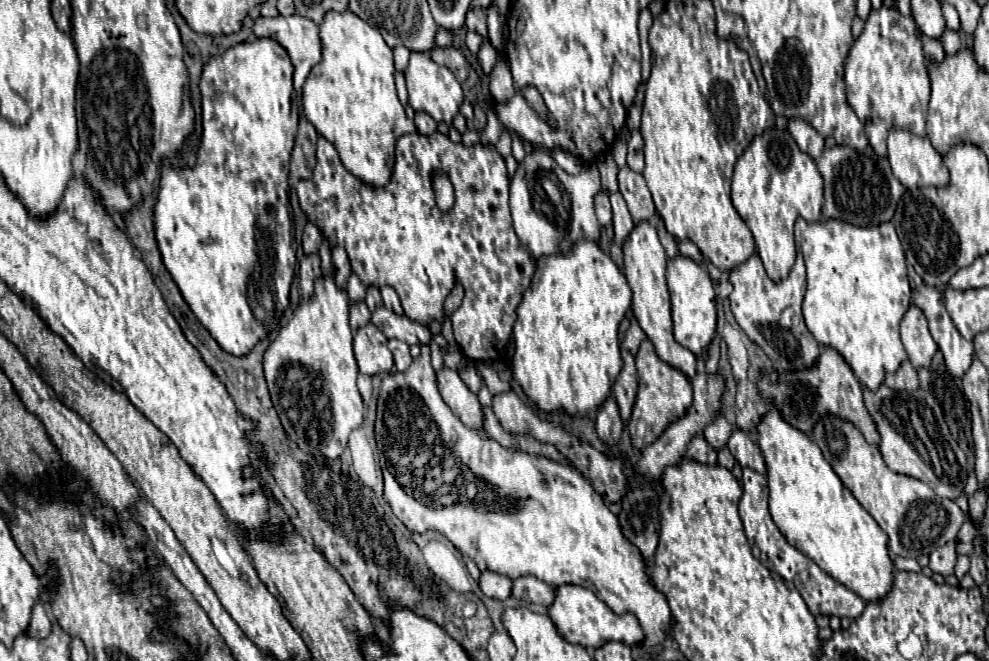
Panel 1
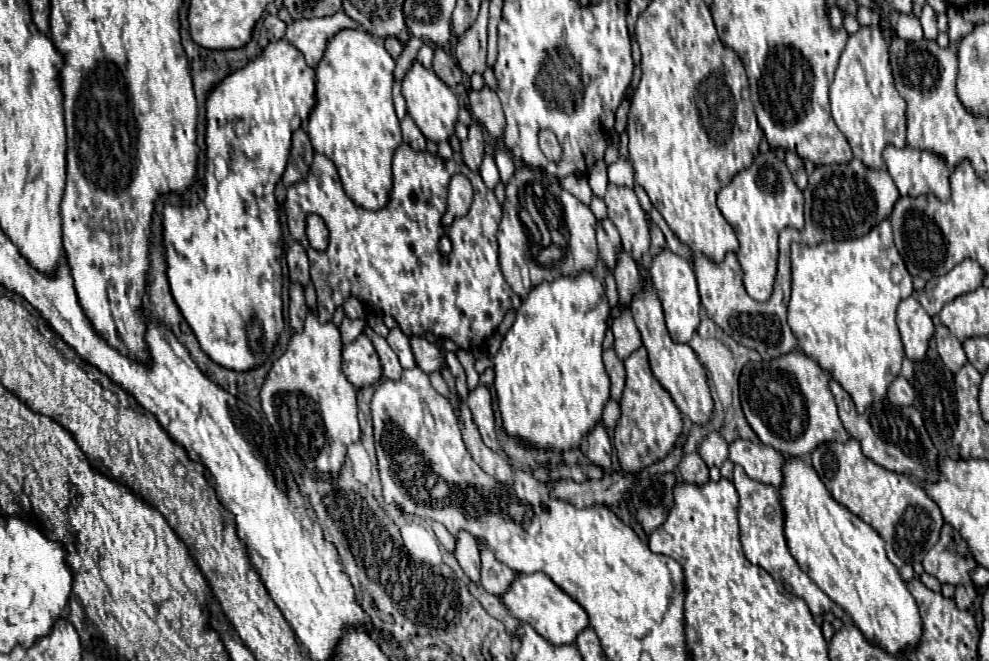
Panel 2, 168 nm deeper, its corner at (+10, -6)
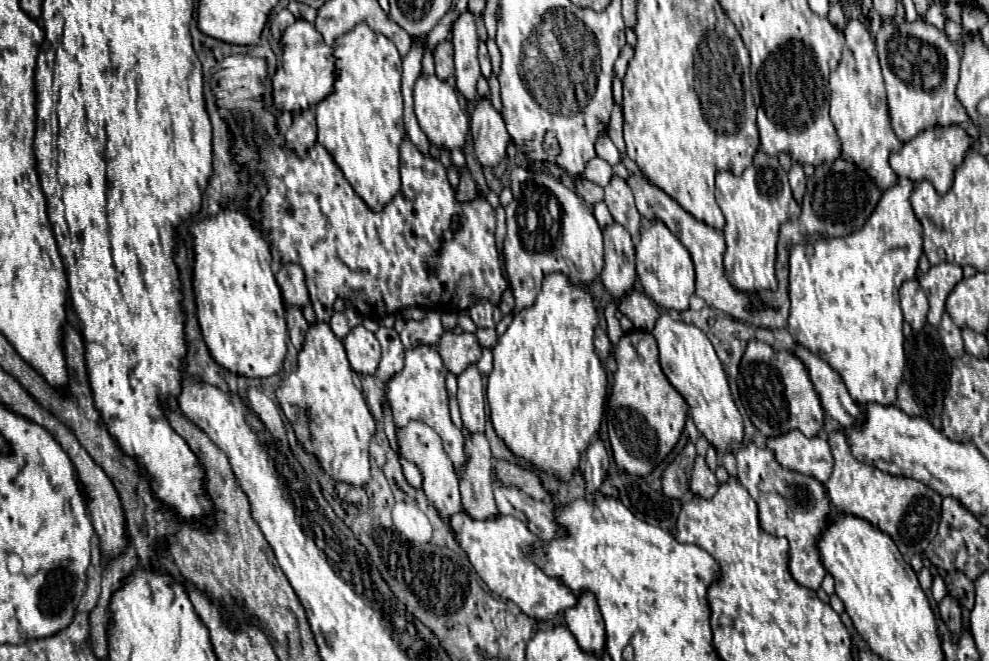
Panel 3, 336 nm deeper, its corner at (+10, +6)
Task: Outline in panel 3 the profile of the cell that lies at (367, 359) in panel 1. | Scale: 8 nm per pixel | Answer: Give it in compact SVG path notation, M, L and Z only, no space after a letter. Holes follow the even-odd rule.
M364 325L354 327L344 339L342 339L350 367L360 375L374 375L380 363L380 343L374 337L372 331L368 331Z

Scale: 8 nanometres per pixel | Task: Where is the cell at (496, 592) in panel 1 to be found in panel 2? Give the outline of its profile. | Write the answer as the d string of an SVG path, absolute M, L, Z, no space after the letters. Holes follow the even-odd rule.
M458 531L454 557L458 559L460 567L472 581L480 581L480 553L476 539L468 531Z

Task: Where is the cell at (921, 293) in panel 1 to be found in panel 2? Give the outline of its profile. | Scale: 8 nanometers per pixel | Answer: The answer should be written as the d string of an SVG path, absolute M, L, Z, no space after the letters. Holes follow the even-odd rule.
M944 325L936 327L936 343L938 343L938 353L944 361L944 365L952 371L958 373L958 369L966 363L966 353L962 349L962 343L952 335Z

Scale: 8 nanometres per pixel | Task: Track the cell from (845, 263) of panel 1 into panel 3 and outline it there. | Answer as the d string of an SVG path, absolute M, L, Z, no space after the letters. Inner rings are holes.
M898 179L898 183L890 189L884 191L882 199L878 201L874 213L866 221L866 225L846 237L832 237L832 239L818 239L814 243L798 243L790 251L790 319L788 319L788 329L794 341L802 347L806 347L810 353L818 355L824 359L834 371L840 373L842 381L846 383L852 399L862 405L862 401L874 401L878 405L894 405L896 401L896 385L902 381L902 371L904 371L904 335L902 335L902 311L898 303L898 289L904 281L912 281L918 277L918 259L922 255L922 227L912 215L910 207L910 191L912 191L912 181L908 179Z

